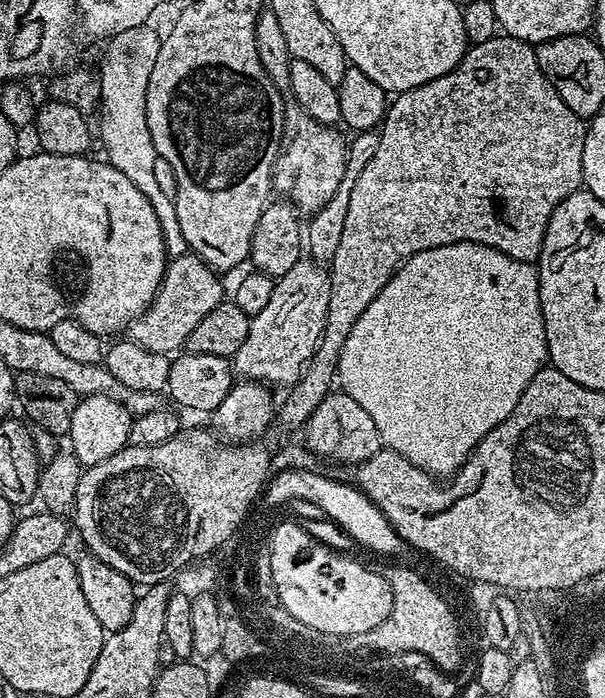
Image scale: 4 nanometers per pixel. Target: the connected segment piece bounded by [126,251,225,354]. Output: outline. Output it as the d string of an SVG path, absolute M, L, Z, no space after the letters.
M192 252L171 257L168 267L164 269L164 281L158 286L148 309L128 325L127 339L138 342L138 346L146 346L146 350L179 353L187 345L194 326L198 326L198 322L202 322L202 318L206 318L206 314L210 314L210 310L225 299L219 279L221 277L216 269Z

